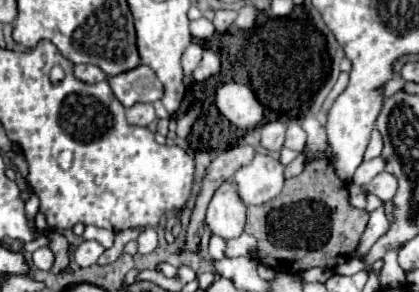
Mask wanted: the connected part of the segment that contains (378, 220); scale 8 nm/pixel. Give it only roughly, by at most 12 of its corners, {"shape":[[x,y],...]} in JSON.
{"shape":[[382,208],[370,212],[362,234],[358,258],[370,252],[382,234],[390,228]]}

